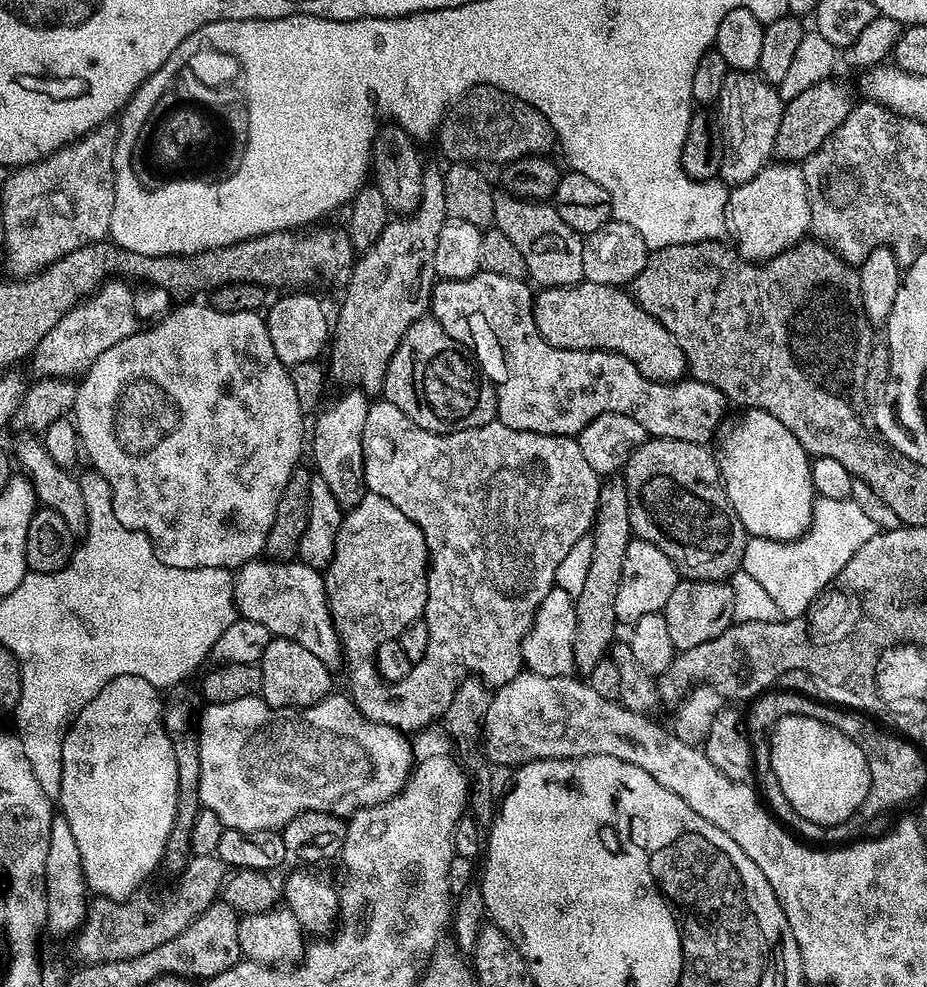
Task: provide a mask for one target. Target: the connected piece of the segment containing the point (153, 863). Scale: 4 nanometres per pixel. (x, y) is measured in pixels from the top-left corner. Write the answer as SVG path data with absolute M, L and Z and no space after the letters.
M122 676L114 678L86 706L72 721L62 742L62 786L58 799L59 811L70 822L70 831L74 834L74 842L78 842L78 854L82 854L82 870L89 889L97 897L106 900L127 900L141 891L144 879L157 867L161 867L166 850L166 842L170 838L170 830L174 826L176 817L176 803L178 802L178 765L174 763L174 746L164 729L164 705L161 689L150 686L146 678Z

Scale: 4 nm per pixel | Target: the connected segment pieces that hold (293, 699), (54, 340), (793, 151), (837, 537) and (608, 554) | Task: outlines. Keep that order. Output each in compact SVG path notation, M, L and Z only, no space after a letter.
M281 636L275 637L266 646L258 667L260 669L259 695L272 708L309 708L325 700L333 691L333 669L324 664L322 658L310 654L306 646L298 646L298 642Z
M109 278L80 304L74 305L70 314L65 314L53 328L46 333L46 338L38 342L35 352L30 357L30 365L36 371L37 377L63 376L65 378L80 378L88 371L88 367L98 358L98 354L106 354L110 346L118 346L122 338L130 338L130 334L153 322L163 320L170 311L170 300L165 291L151 286L137 286L124 278Z
M829 78L818 82L818 86L810 86L798 98L787 101L784 105L782 122L778 125L778 138L776 139L775 155L784 162L803 162L846 118L852 113L854 100L852 92L844 84L839 84L836 78Z
M820 498L812 507L812 521L807 532L797 540L751 537L744 551L742 568L774 598L781 617L804 616L816 597L835 581L846 562L850 562L877 531L857 502Z
M608 478L601 483L596 507L596 522L590 533L594 554L590 556L590 570L582 585L582 594L574 599L574 666L581 677L587 678L594 666L609 655L617 639L618 617L614 614L614 602L618 599L618 586L622 582L622 565L626 562L626 546L634 538L628 513L628 495L623 479Z

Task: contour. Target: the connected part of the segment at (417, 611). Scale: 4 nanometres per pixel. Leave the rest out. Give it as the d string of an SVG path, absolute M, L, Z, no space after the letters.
M365 491L357 504L351 505L344 512L332 561L323 569L322 575L328 609L340 636L342 656L346 664L348 660L348 680L352 683L353 697L383 697L386 684L376 671L376 651L378 646L382 646L382 642L397 639L402 630L406 630L406 626L423 617L428 597L428 562L426 538L420 527L410 522L410 518L406 518L406 514L398 510L398 506L386 502L382 494Z

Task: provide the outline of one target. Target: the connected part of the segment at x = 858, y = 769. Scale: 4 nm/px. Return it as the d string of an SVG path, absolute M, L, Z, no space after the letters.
M787 716L770 729L772 745L766 760L772 765L782 794L808 822L823 828L845 824L870 794L870 766L866 754L846 734L818 716Z

